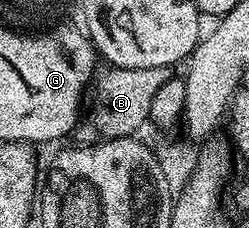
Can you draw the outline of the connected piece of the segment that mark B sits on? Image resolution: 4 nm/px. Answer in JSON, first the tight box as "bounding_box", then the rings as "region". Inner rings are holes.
{"bounding_box":[73,67,173,145],"region":[[[111,67],[102,75],[103,72],[94,84],[95,104],[91,107],[91,124],[87,124],[86,121],[80,122],[73,132],[74,138],[79,138],[76,140],[83,145],[135,135],[138,127],[150,120],[153,97],[157,97],[157,89],[161,89],[165,81],[172,79],[173,71],[169,67],[153,69]]]}

